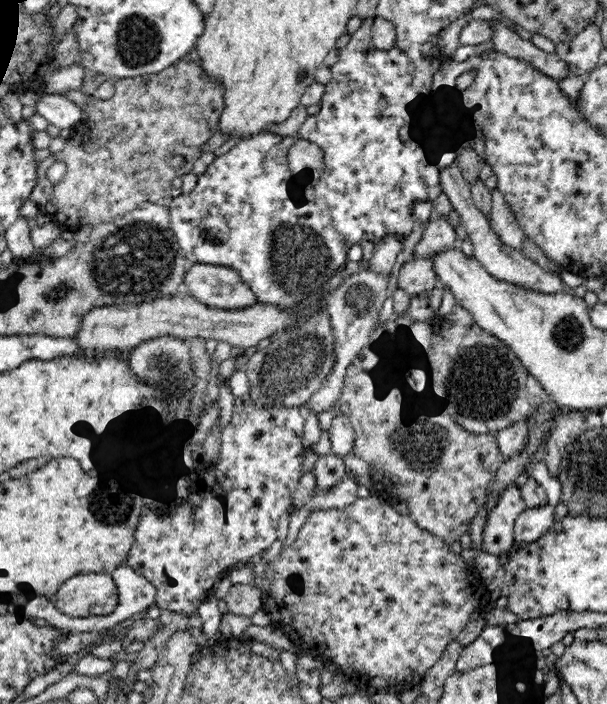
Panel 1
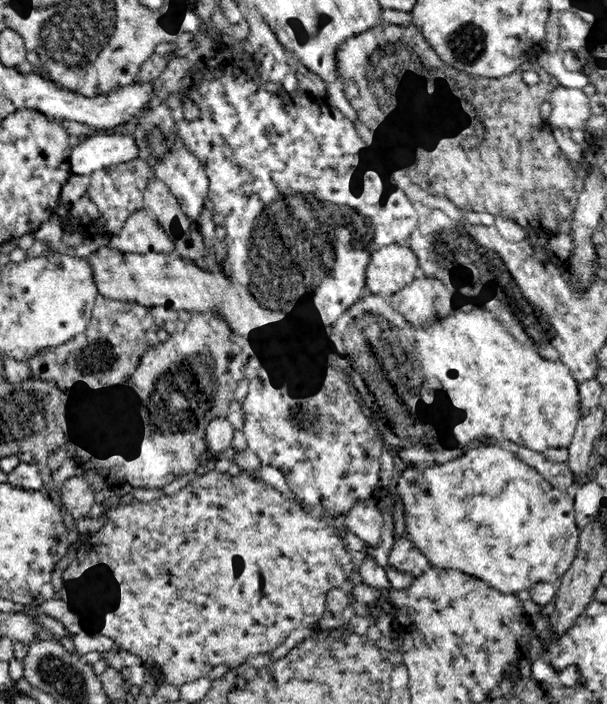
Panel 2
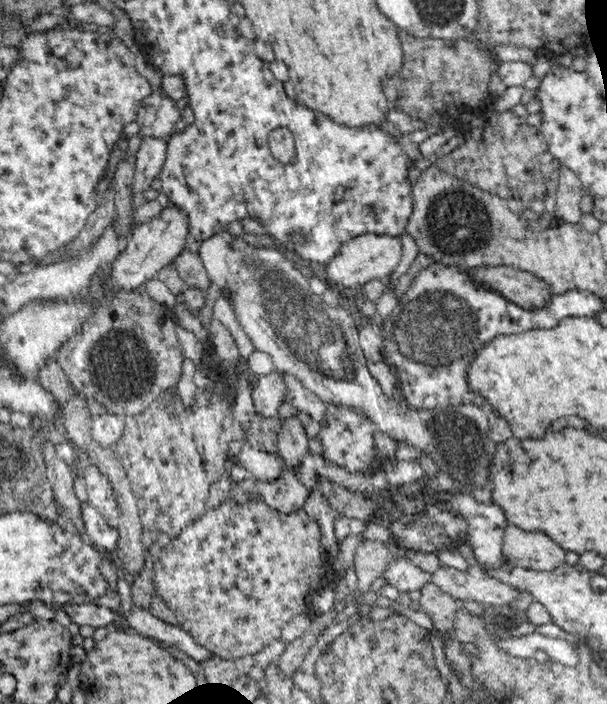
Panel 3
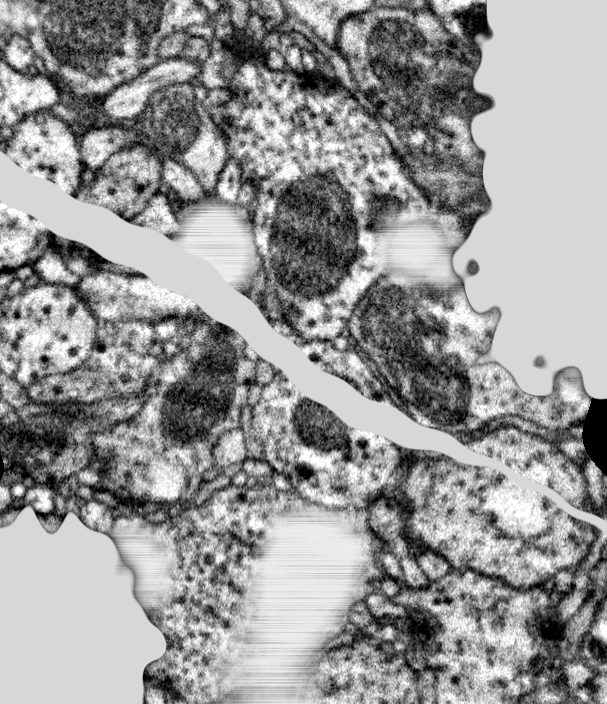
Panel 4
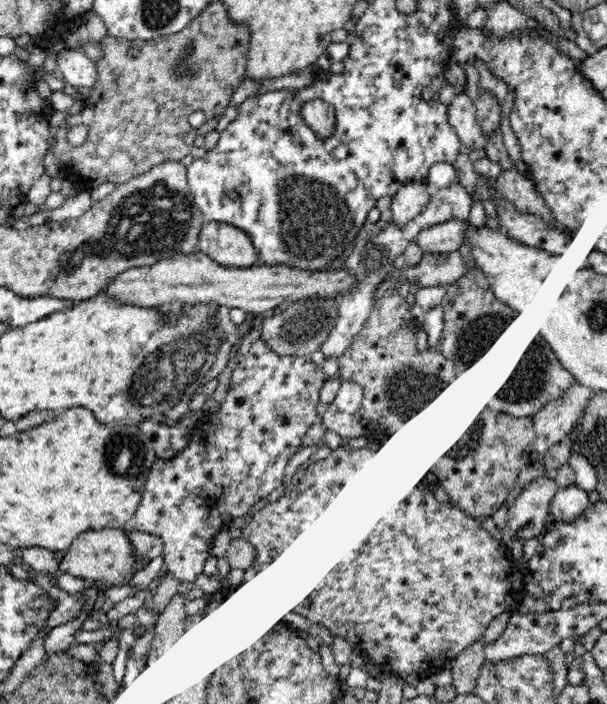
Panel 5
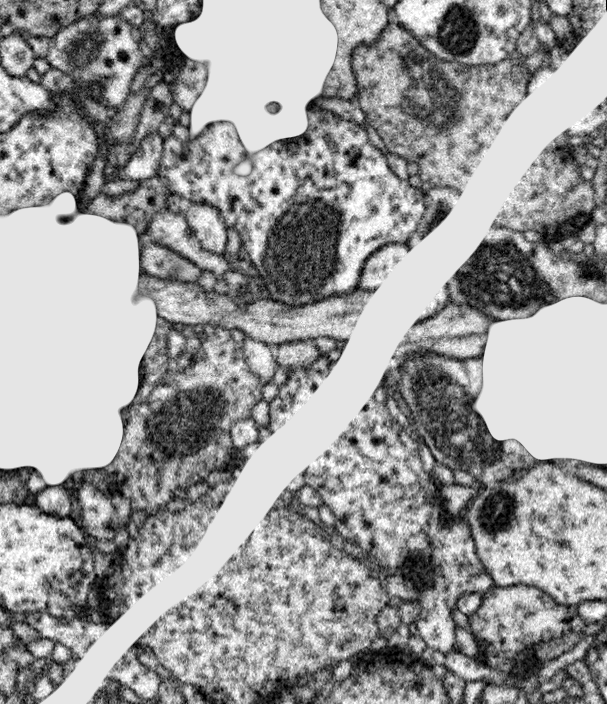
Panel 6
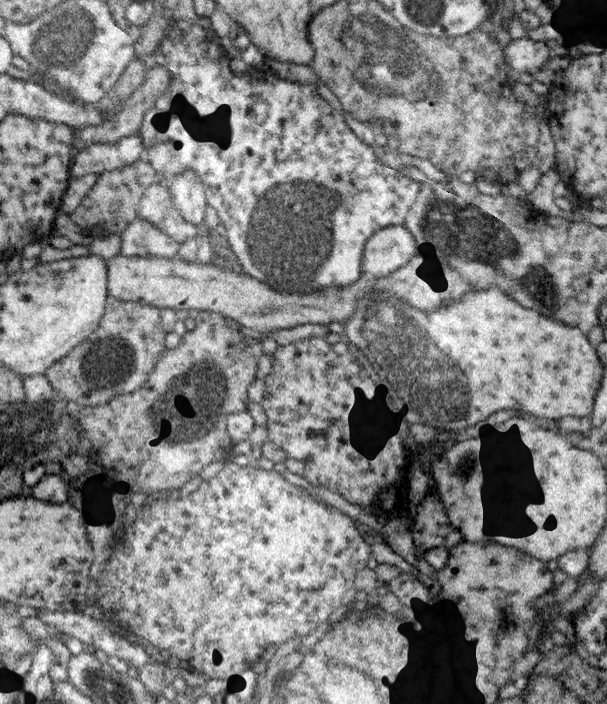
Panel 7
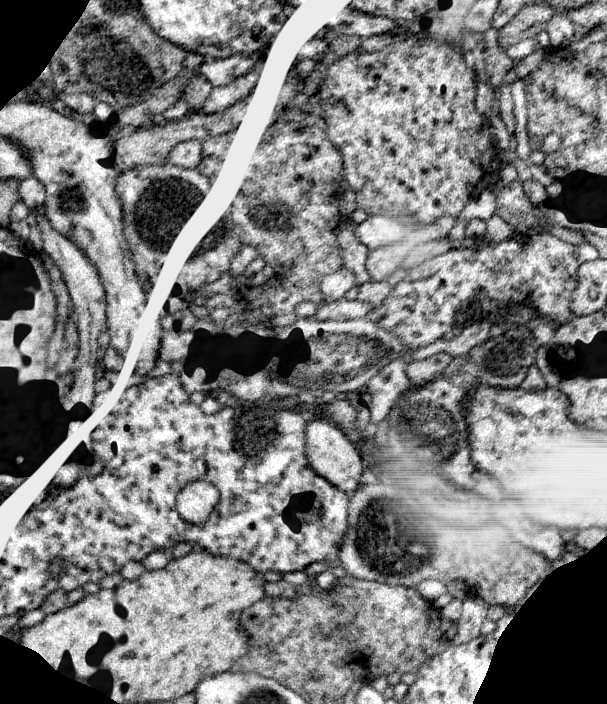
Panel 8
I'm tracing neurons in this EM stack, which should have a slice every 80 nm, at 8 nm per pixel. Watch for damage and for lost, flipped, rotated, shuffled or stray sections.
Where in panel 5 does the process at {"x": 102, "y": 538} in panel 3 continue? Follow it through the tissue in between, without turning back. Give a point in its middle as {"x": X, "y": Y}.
{"x": 566, "y": 505}

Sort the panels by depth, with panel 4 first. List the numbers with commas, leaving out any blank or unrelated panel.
4, 2, 7, 6, 5, 1, 8, 3

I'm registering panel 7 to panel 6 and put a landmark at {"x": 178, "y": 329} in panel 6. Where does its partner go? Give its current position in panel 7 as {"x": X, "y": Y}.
{"x": 165, "y": 311}

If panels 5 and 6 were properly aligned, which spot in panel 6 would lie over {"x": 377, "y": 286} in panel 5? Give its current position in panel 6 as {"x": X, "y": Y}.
{"x": 236, "y": 321}

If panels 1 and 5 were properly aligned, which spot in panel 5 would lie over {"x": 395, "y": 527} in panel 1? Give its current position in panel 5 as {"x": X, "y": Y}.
{"x": 430, "y": 512}

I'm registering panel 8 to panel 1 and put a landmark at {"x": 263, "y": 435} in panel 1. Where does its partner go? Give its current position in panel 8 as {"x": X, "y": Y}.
{"x": 403, "y": 323}

